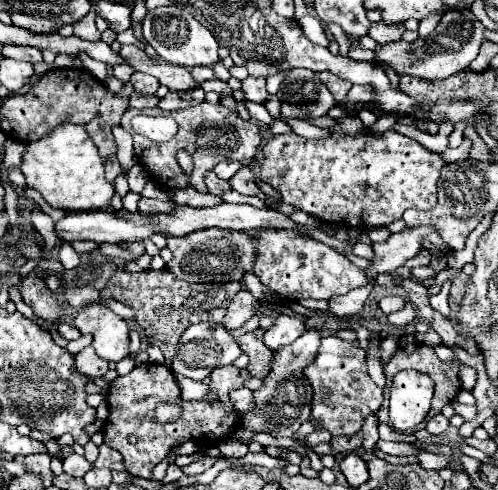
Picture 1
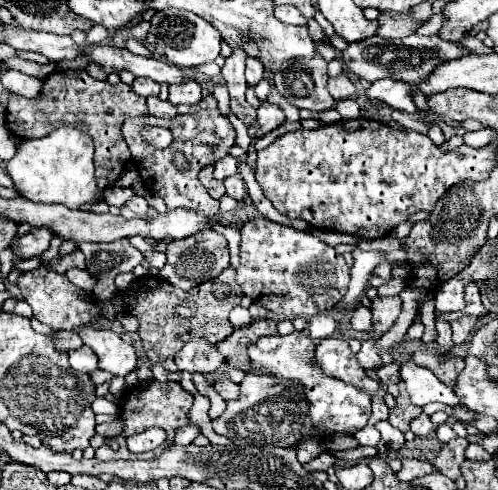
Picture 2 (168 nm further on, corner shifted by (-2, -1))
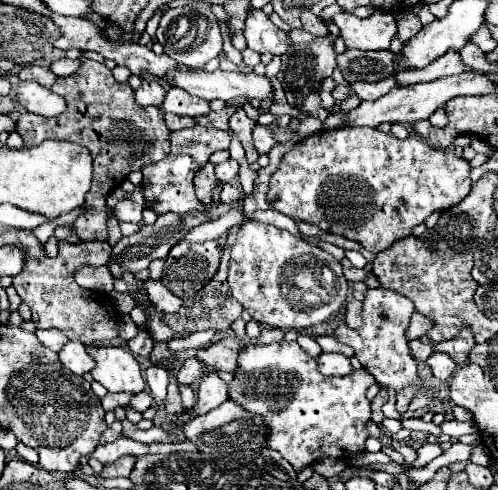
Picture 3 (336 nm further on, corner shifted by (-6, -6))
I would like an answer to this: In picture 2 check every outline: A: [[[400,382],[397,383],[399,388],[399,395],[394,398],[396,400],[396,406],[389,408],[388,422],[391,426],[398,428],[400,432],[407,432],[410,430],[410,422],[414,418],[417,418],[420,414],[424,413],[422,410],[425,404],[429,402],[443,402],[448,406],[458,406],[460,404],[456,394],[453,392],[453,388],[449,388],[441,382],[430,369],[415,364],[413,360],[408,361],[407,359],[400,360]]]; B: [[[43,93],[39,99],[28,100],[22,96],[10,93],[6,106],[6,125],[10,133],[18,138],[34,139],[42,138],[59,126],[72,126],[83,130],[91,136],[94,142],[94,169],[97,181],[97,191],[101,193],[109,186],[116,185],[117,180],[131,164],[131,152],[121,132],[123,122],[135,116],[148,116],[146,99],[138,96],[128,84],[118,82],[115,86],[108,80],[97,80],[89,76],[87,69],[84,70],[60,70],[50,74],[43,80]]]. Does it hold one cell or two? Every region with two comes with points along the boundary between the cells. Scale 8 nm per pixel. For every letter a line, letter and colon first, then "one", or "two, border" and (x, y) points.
A: two, border (401, 379), (405, 385), (404, 390), (408, 399), (413, 404), (421, 407)
B: one

